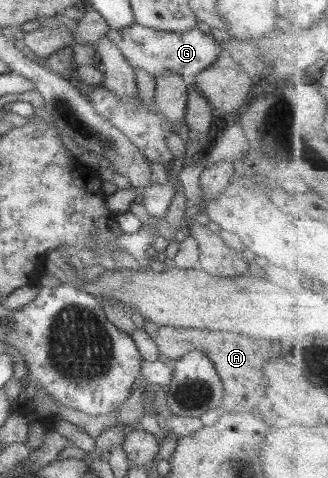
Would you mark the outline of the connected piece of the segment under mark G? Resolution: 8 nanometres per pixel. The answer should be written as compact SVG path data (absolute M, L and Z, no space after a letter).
M138 23L126 26L124 30L109 30L105 33L115 46L120 48L127 62L135 69L140 67L157 78L161 72L174 72L183 78L192 78L207 70L222 55L220 42L213 34L206 34L195 27L183 33L154 30Z

